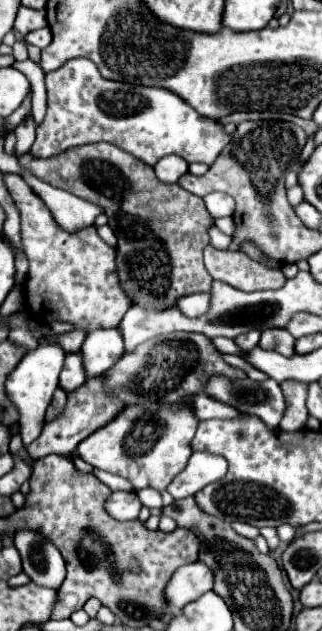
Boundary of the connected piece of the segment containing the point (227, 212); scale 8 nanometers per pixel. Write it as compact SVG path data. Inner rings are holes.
M212 192L208 196L204 196L204 204L208 208L208 212L214 216L214 218L222 218L222 216L232 216L234 212L234 200L228 196L228 194L222 194L222 192Z

